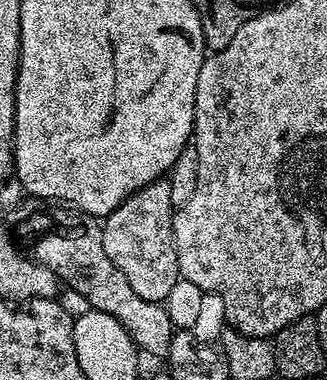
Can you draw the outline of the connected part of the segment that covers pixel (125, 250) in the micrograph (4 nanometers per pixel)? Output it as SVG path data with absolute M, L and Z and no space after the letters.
M162 179L151 182L147 187L135 191L115 211L111 211L109 216L104 218L100 226L101 238L103 239L103 251L107 251L107 256L119 271L123 271L123 276L127 278L127 283L135 291L135 295L140 295L148 301L160 301L167 299L167 294L171 292L171 287L179 280L181 272L177 266L177 252L173 243L173 215L175 206L171 203L171 187L168 180Z

